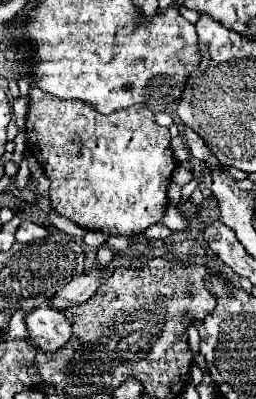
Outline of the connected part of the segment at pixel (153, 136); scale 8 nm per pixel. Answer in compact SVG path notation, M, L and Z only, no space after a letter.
M27 76L27 80L31 84L25 124L27 140L31 144L29 152L37 158L47 178L51 180L49 198L53 210L87 230L109 228L109 234L119 236L143 234L151 224L157 224L167 208L167 184L177 162L169 148L169 130L155 122L155 114L144 104L114 111L109 115L99 114L91 108L91 104L83 104L83 100L47 96L47 92L31 82L31 76Z

